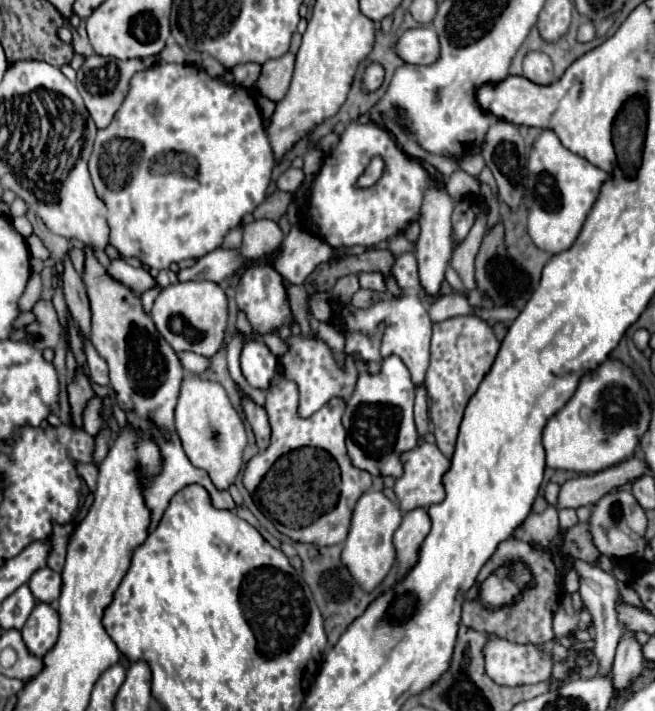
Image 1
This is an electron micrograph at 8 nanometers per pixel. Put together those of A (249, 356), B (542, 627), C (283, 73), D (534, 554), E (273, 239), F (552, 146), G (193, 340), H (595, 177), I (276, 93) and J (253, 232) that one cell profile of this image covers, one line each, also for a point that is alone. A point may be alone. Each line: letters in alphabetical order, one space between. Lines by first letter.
A
B D
C I
E J
F H
G

